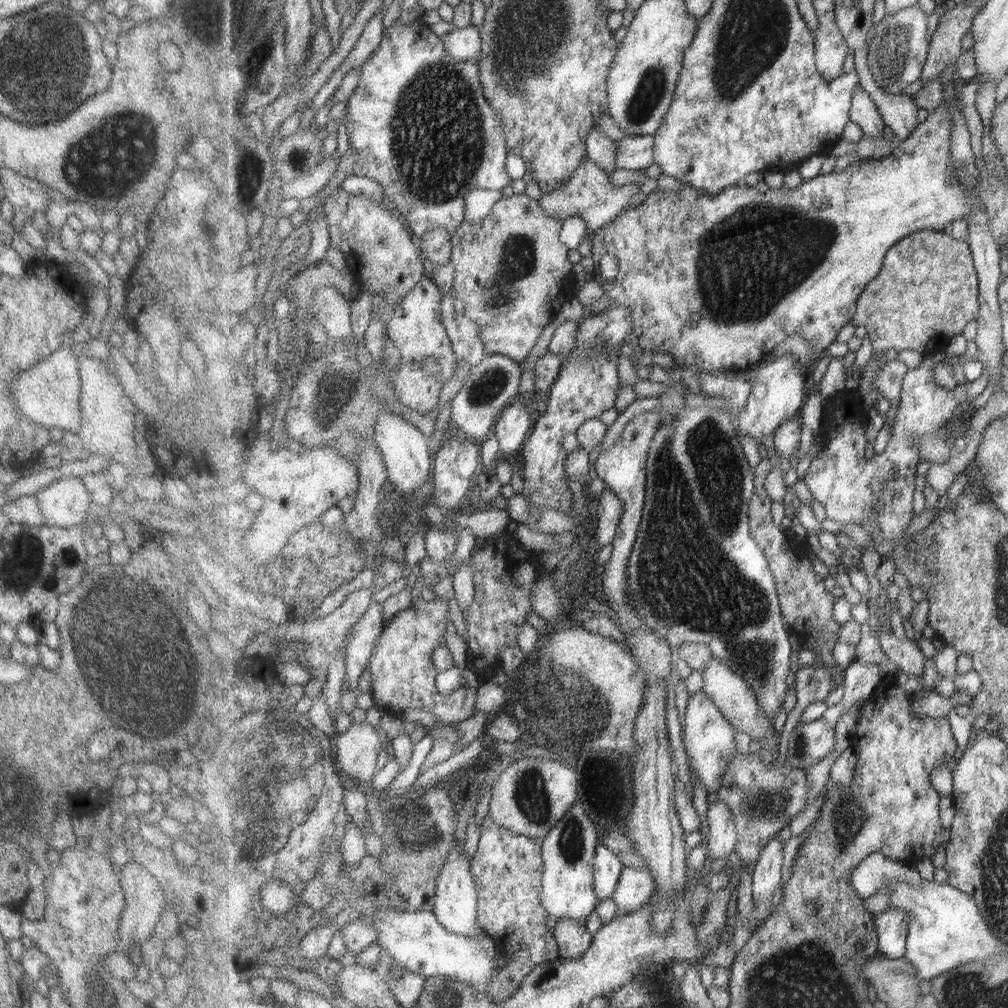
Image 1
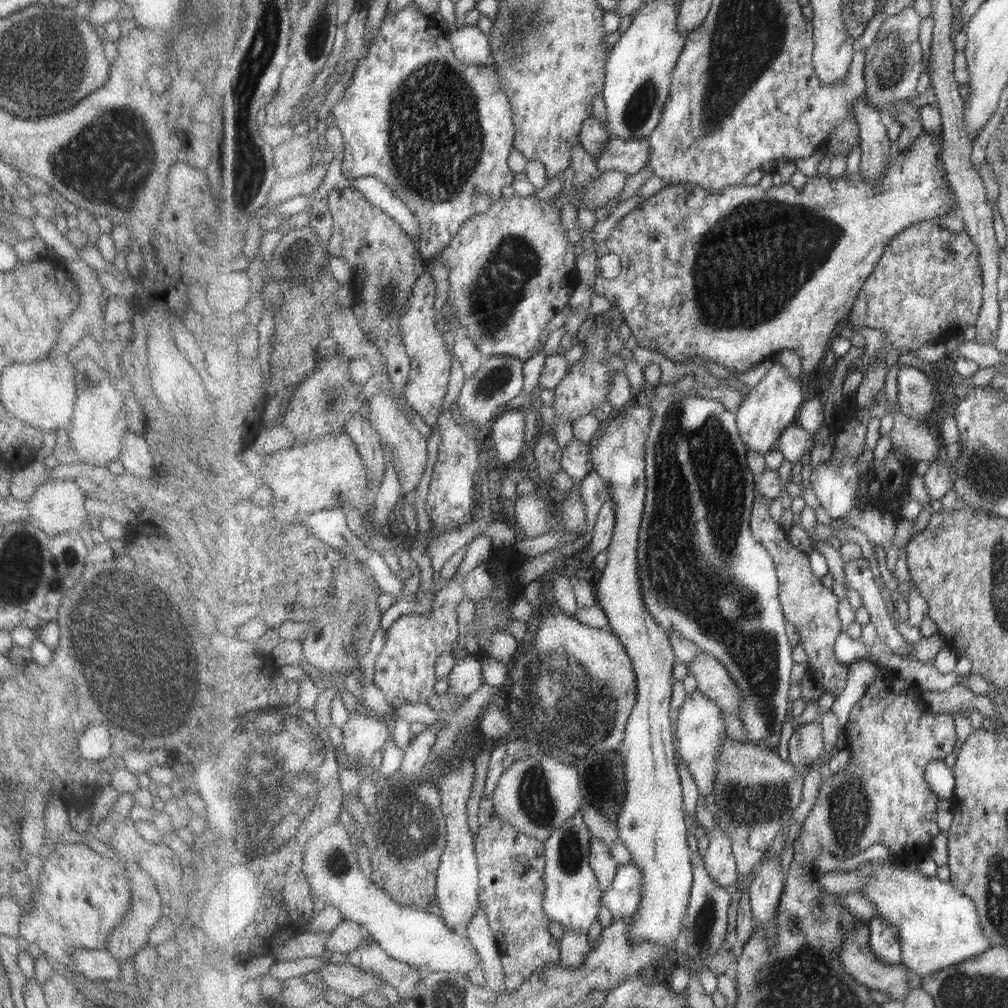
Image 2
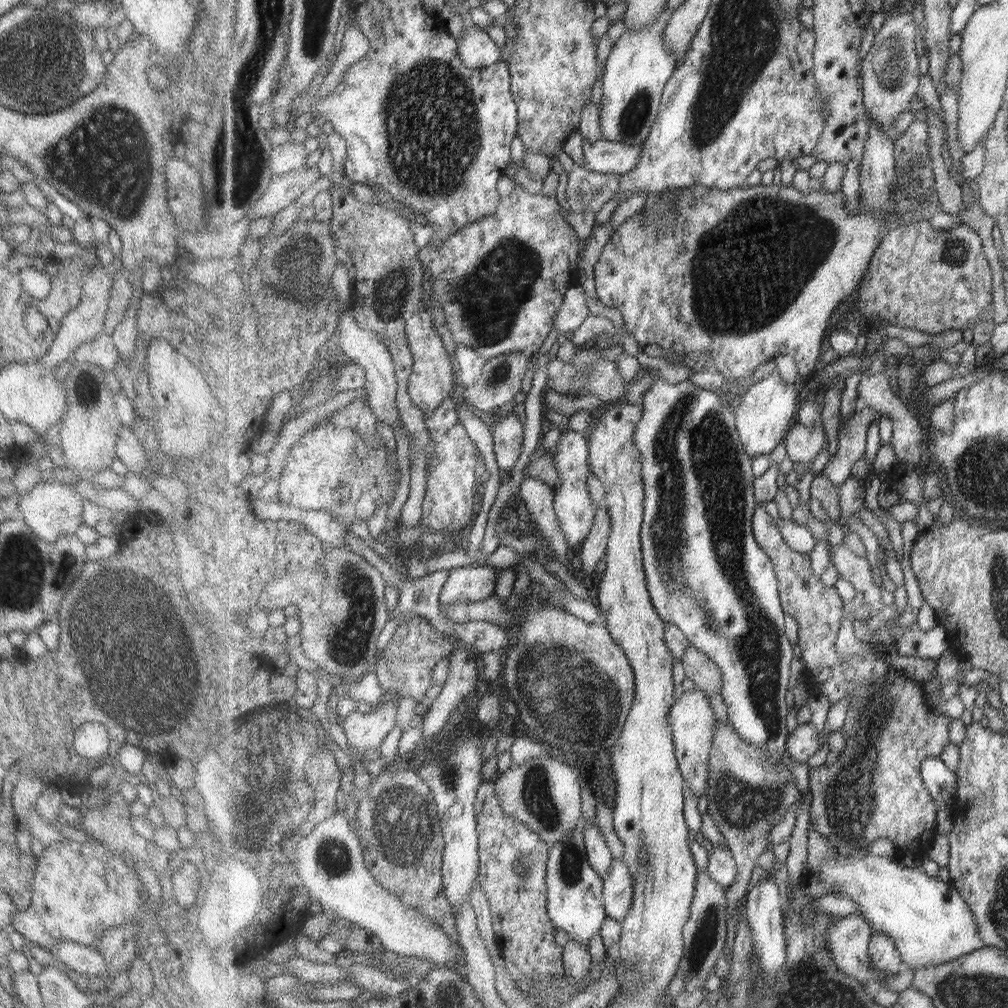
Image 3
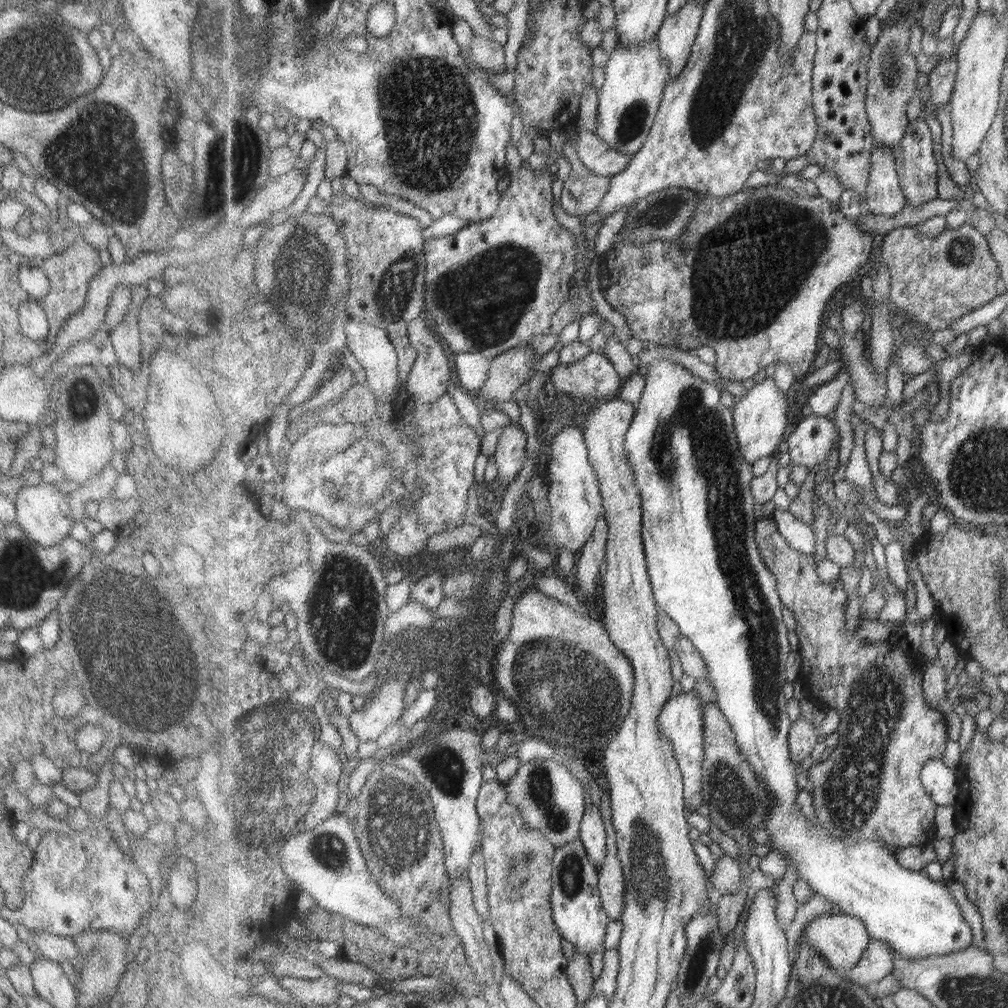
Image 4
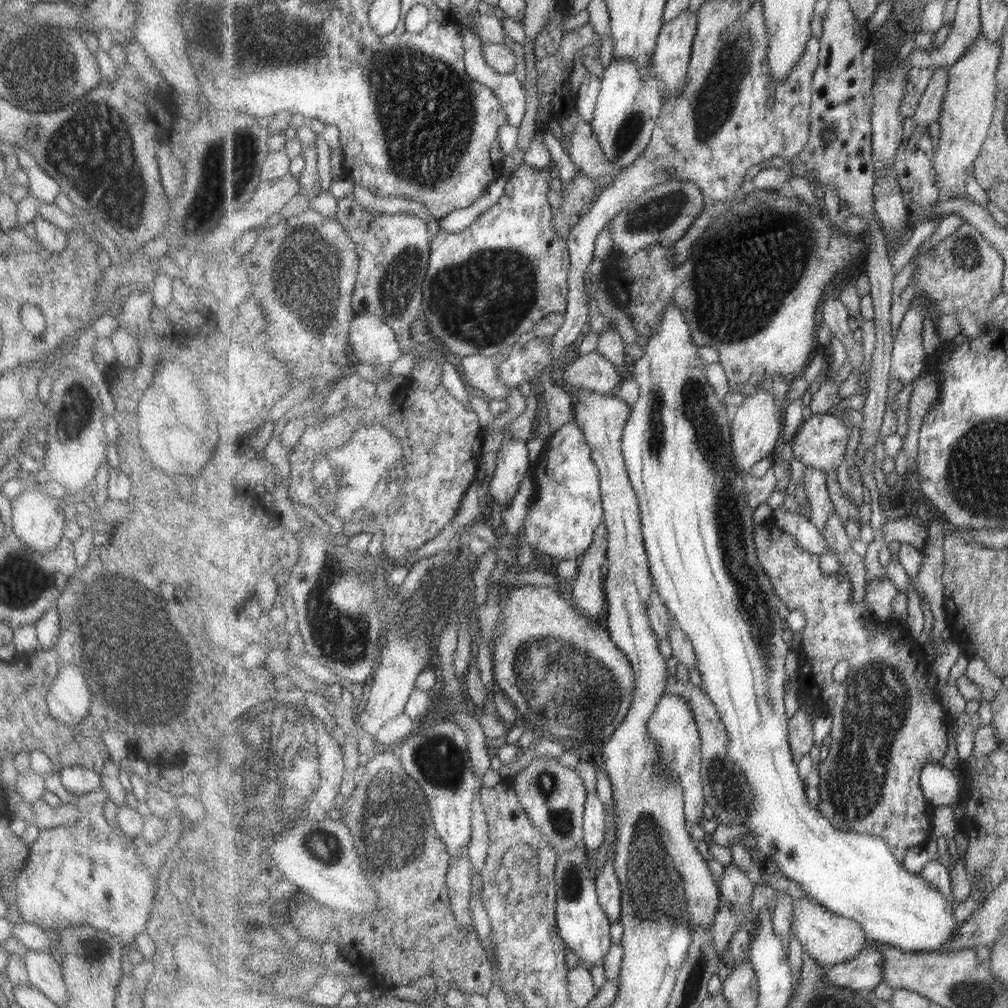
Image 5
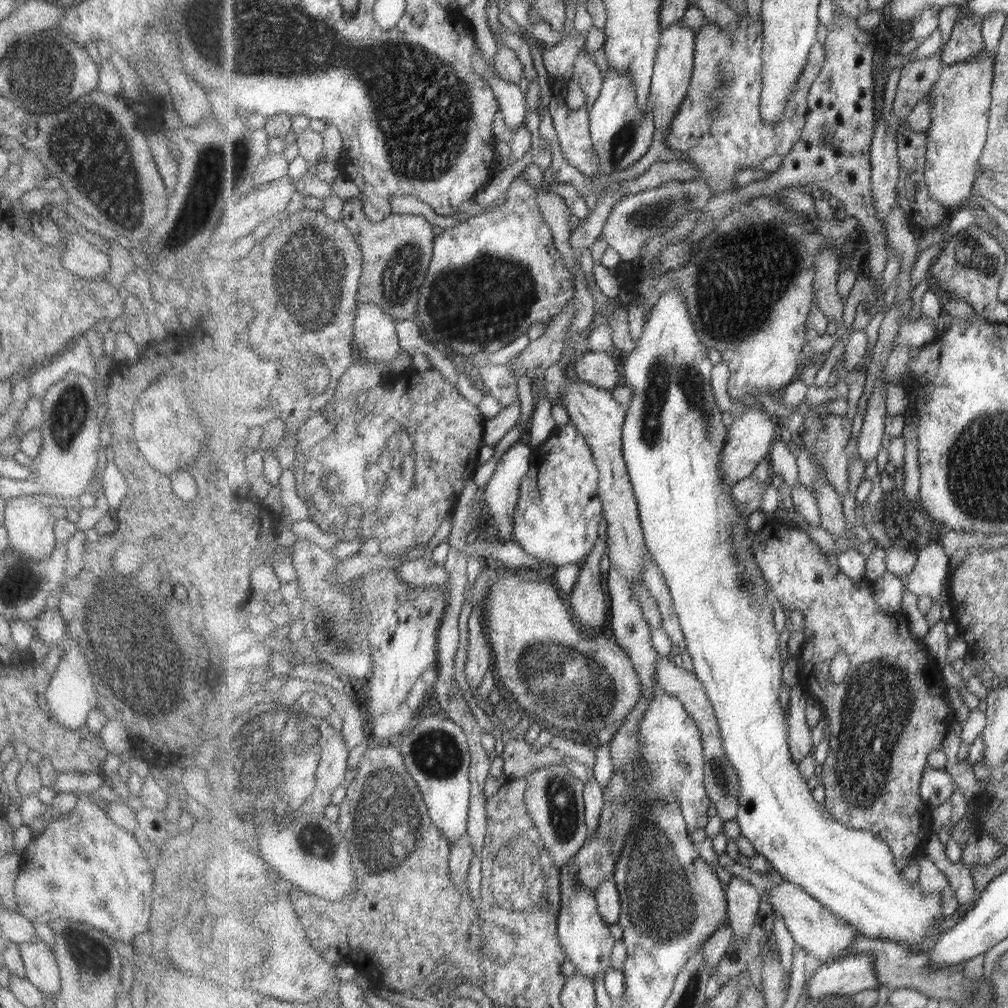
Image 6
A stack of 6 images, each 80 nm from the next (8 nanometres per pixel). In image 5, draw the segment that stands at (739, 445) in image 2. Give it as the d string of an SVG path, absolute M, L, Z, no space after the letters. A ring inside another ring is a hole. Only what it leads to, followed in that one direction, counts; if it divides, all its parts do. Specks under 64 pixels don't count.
M673 303L667 307L665 312L664 320L659 325L659 331L647 338L646 345L643 347L646 352L645 356L631 362L630 372L627 376L633 376L638 382L641 394L639 401L632 406L631 417L624 428L622 451L624 452L633 488L640 498L644 541L652 578L654 579L655 593L663 598L670 614L676 618L679 626L687 633L696 648L697 668L701 674L703 688L717 705L730 736L729 756L731 756L733 762L737 762L741 766L741 770L745 772L747 782L751 786L753 799L751 799L749 817L745 819L743 826L748 829L749 835L755 839L761 857L777 861L782 870L781 874L787 876L793 882L799 882L807 890L807 895L811 896L815 902L821 903L835 914L856 920L865 929L870 942L888 944L900 948L903 952L911 953L932 953L946 950L946 946L954 940L961 923L964 923L956 917L957 906L949 903L949 900L937 888L927 884L919 873L906 870L884 838L857 832L843 832L841 829L837 829L837 826L833 825L833 822L825 817L825 814L821 813L819 808L811 807L809 800L807 800L807 794L805 794L806 784L799 776L797 763L794 760L792 746L789 742L789 730L787 730L789 728L789 716L785 714L787 712L787 708L785 708L785 691L787 688L786 682L788 682L787 672L785 672L785 658L787 658L787 654L792 653L791 650L793 649L790 644L787 644L787 640L783 638L785 623L779 616L779 610L777 609L777 602L779 602L780 597L776 593L770 576L765 572L759 560L755 540L753 540L755 538L754 508L748 504L747 474L740 473L740 468L734 461L732 453L731 419L733 410L721 403L719 394L715 392L715 388L709 384L707 376L703 373L702 366L705 363L697 355L699 345L693 343L691 329L689 329L689 324L685 322L684 314L681 314L681 310L675 308Z

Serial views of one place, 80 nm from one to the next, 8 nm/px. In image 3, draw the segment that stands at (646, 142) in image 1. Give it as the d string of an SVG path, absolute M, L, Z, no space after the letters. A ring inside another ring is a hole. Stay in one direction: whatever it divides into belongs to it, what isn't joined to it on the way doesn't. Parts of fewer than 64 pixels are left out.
M603 138L595 142L585 140L584 151L587 169L601 174L624 175L628 172L633 172L637 168L638 163L641 162L641 155L644 152L644 148L642 144L623 144L621 141Z

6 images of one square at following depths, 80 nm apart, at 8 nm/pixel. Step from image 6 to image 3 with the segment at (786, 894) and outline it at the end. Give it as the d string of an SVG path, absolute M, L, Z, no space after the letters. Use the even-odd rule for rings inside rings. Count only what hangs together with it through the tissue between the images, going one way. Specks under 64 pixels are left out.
M861 915L839 917L828 930L828 948L841 972L853 977L857 982L879 982L891 975L872 969L872 958L869 954L870 940L874 928Z

